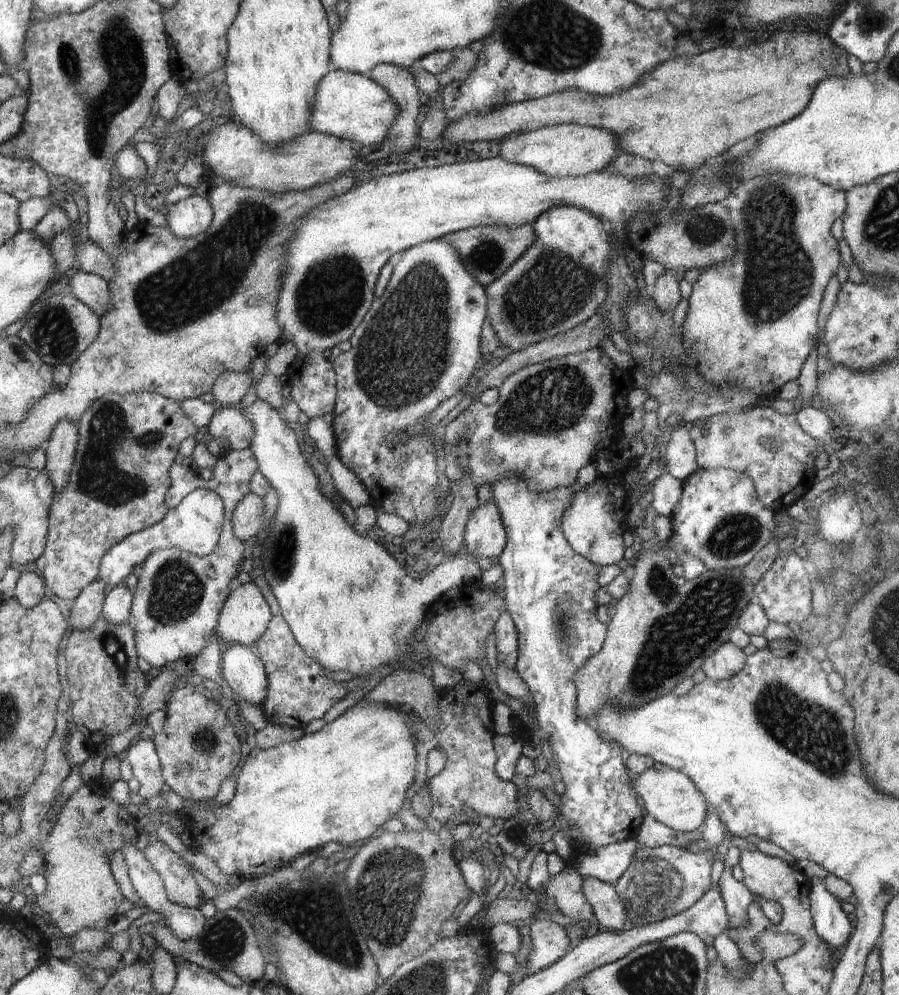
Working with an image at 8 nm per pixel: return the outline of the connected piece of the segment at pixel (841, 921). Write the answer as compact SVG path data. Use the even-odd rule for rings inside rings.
M810 877L810 884L808 898L816 934L830 946L832 953L839 955L850 940L852 924L842 910L842 902L828 892L822 878Z

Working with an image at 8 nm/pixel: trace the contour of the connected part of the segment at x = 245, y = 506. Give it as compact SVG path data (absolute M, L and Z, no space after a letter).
M249 493L237 506L233 513L233 534L240 540L246 541L258 534L263 527L262 514L263 498Z

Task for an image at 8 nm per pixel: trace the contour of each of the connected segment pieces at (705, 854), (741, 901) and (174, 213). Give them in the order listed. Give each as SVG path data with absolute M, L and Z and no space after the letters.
M636 842L636 854L630 866L616 880L614 890L620 896L622 906L626 908L626 918L636 927L646 926L652 922L662 922L692 908L700 902L702 896L710 890L710 873L718 853L714 849L702 846L698 854L676 846L650 848Z
M724 866L722 875L719 878L718 890L722 894L722 900L728 914L728 930L726 932L732 932L732 930L742 930L746 928L750 922L748 922L748 906L752 902L752 894L742 884L742 881L738 881L732 875L732 870L728 866Z
M194 195L172 206L164 206L166 227L178 238L189 239L206 232L212 224L214 211L204 195Z

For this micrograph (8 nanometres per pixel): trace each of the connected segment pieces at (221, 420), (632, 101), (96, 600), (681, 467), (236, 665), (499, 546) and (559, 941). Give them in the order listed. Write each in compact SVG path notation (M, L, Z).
M216 406L208 426L214 438L224 438L228 442L228 449L239 451L250 446L254 428L252 422L240 414L236 407Z
M776 30L768 40L762 40L762 42L758 42L758 44L750 44L750 46L745 49L733 49L732 46L721 46L710 52L699 54L698 56L671 58L666 62L658 64L658 66L652 68L650 72L644 72L644 76L640 76L640 80L637 80L636 84L633 84L628 90L624 90L624 92L621 92L620 94L614 94L614 96L598 96L582 92L581 90L564 90L564 92L551 94L544 98L508 104L508 106L500 106L500 108L492 108L492 112L488 112L488 114L462 116L460 122L456 122L456 124L447 123L443 130L443 136L450 144L464 144L464 142L476 142L476 140L496 140L496 142L498 142L498 140L502 140L504 136L509 136L516 132L522 133L523 131L534 131L541 126L549 127L562 124L575 124L608 130L618 138L618 142L620 142L620 146L622 146L624 153L648 159L651 163L664 162L664 164L673 167L674 171L686 172L688 170L700 168L702 165L715 160L718 155L724 155L729 151L734 151L739 146L742 146L742 144L745 144L752 138L758 136L760 132L765 132L766 130L770 130L770 128L776 128L776 126L780 126L780 124L784 124L794 117L797 117L808 106L813 92L820 82L824 82L826 78L850 76L851 71L848 67L848 57L849 54L845 50L842 50L840 46L834 44L832 40L828 38L828 35L821 31L782 32Z
M97 579L94 583L86 586L80 595L74 599L70 617L74 629L91 630L93 624L102 615L107 590L108 587L105 583Z
M680 425L670 434L664 446L664 464L667 472L678 480L686 480L699 466L696 462L695 446L690 438L689 425Z
M232 645L222 653L221 668L224 679L230 685L234 697L262 707L269 690L265 667L254 649Z
M495 502L478 506L465 525L467 553L474 559L499 558L506 545L501 513Z
M534 916L528 925L532 950L524 972L533 975L560 960L571 949L571 946L564 927L544 916Z

